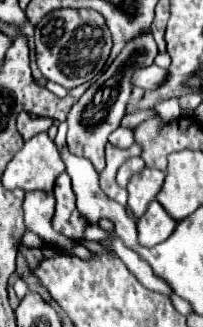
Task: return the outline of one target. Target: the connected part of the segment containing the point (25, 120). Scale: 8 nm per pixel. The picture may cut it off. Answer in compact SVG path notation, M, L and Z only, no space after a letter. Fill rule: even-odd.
M22 110L22 112L18 114L18 130L20 130L20 134L22 134L26 140L30 140L32 136L36 136L36 134L40 134L40 132L46 132L46 128L50 128L52 122L54 122L54 120L52 120L52 118L46 118L46 116L32 118L30 112L26 112L26 110Z

